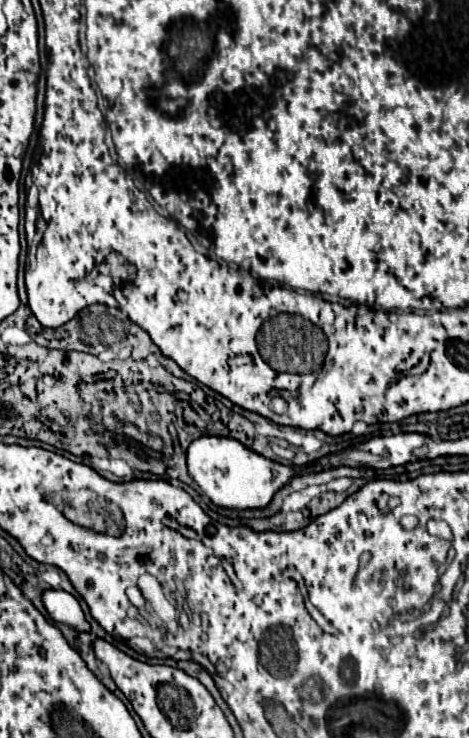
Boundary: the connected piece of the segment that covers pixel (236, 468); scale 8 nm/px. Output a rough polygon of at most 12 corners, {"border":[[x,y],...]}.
{"border":[[234,438],[188,446],[188,472],[222,508],[266,508],[294,476]]}

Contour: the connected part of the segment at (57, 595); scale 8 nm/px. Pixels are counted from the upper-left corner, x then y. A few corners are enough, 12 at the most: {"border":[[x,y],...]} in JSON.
{"border":[[48,590],[42,600],[54,622],[82,630],[78,600],[64,590]]}

